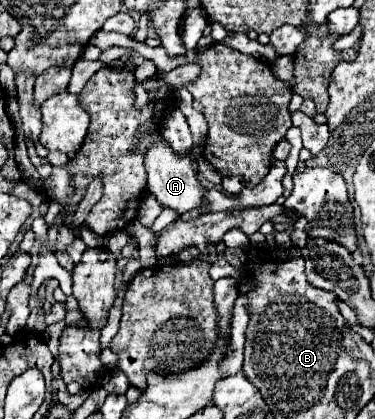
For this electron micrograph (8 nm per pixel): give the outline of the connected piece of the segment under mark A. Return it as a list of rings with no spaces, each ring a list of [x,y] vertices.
[[[156,141],[146,149],[144,165],[148,171],[148,191],[162,203],[162,207],[172,207],[182,215],[194,207],[204,205],[204,187],[196,179],[190,155],[178,155],[170,143]]]

